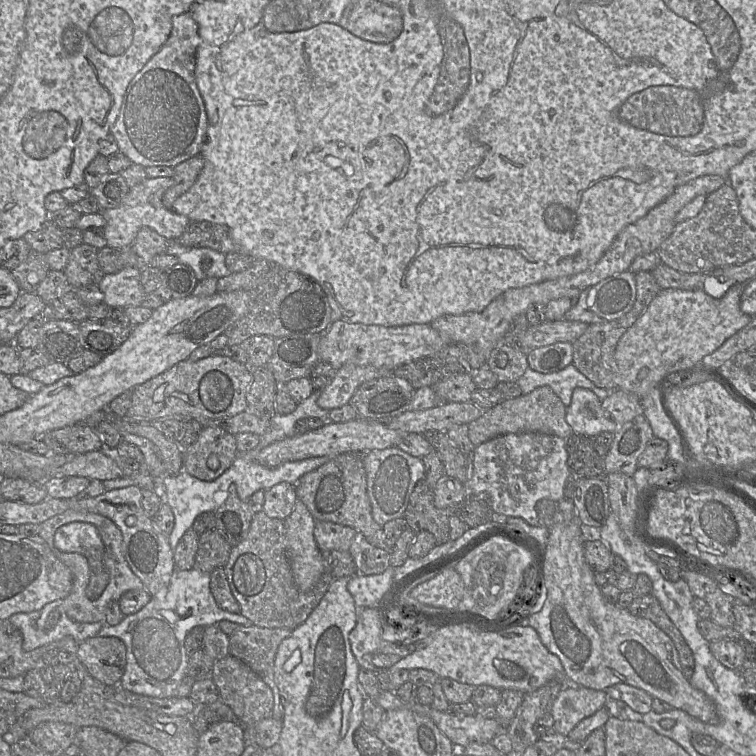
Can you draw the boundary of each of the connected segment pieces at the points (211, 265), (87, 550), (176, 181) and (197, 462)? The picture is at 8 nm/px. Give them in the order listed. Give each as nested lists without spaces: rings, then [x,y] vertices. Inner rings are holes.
[[[170,240],[164,254],[174,255],[179,263],[189,266],[198,281],[207,277],[219,279],[231,273],[225,263],[226,255],[210,248],[189,248]]]
[[[72,522],[58,528],[54,536],[54,549],[52,549],[52,551],[58,558],[59,554],[83,554],[87,557],[89,564],[93,569],[93,558],[98,556],[98,554],[102,554],[103,549],[105,549],[104,543],[97,528],[93,524],[85,522]]]
[[[195,155],[174,167],[173,184],[163,195],[163,204],[173,208],[175,200],[188,191],[196,182],[204,167],[202,155]]]
[[[219,427],[203,428],[197,440],[182,450],[183,470],[202,481],[222,475],[237,456],[235,435]]]

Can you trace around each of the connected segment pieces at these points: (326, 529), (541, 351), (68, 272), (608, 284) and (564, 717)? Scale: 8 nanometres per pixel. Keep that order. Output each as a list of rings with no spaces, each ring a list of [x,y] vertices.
[[[327,521],[315,522],[314,538],[322,553],[349,550],[355,534],[356,531],[348,526]]]
[[[558,342],[531,350],[527,356],[529,368],[543,374],[558,372],[573,361],[573,346]]]
[[[82,243],[70,251],[70,256],[63,272],[72,289],[97,284],[104,277],[97,259],[97,248]]]
[[[627,270],[585,289],[561,320],[607,323],[629,312],[636,299],[635,274]]]
[[[563,685],[556,696],[550,714],[559,738],[567,738],[569,732],[583,719],[604,707],[606,692],[580,685]]]

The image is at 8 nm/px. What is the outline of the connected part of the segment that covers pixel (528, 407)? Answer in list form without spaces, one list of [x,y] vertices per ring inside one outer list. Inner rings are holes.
[[[541,386],[529,394],[504,400],[468,424],[468,436],[475,447],[498,436],[523,432],[542,433],[562,439],[573,434],[566,421],[566,407],[550,387]]]

